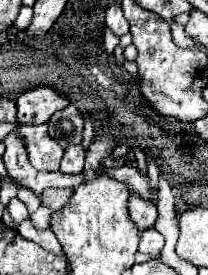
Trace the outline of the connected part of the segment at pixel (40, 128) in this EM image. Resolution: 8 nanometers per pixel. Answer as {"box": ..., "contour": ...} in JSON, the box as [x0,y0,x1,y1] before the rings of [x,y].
{"box":[19,125,63,171],"contour":[[[19,125],[19,131],[27,139],[31,165],[39,171],[59,171],[63,149],[47,135],[47,125]]]}

